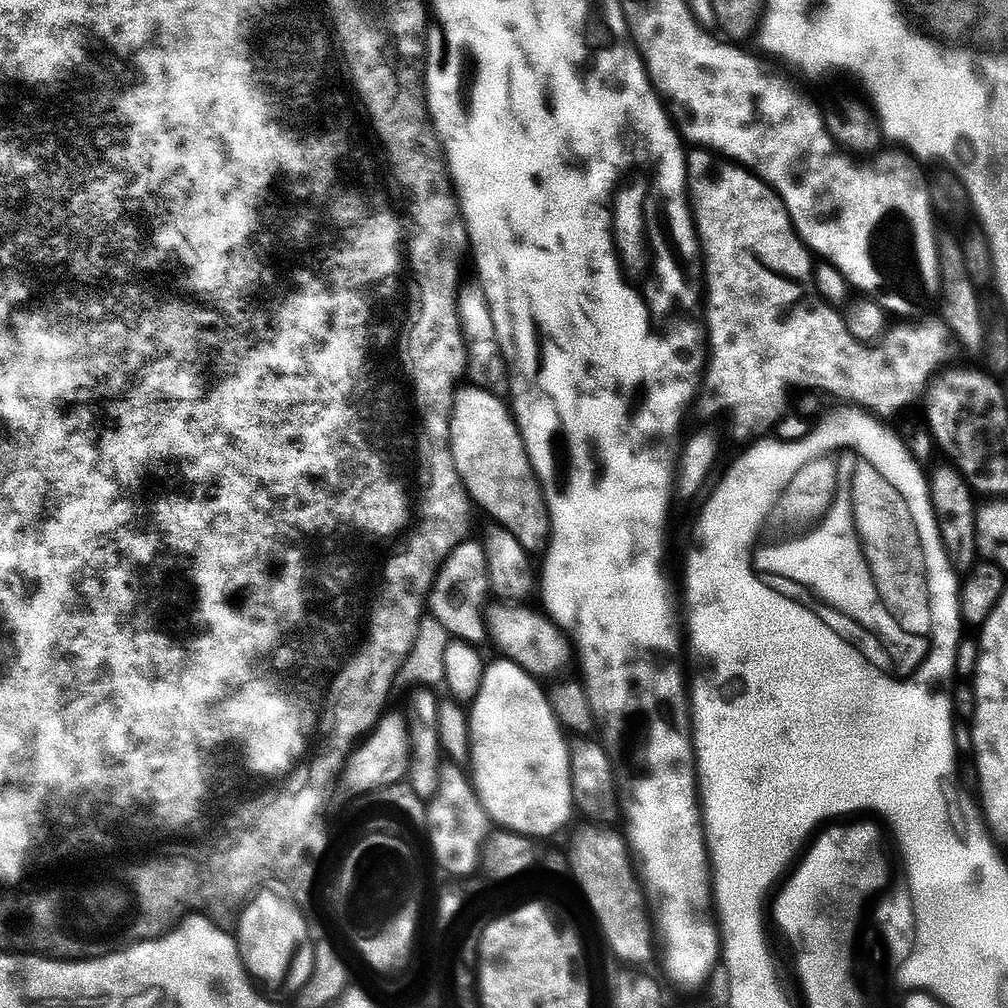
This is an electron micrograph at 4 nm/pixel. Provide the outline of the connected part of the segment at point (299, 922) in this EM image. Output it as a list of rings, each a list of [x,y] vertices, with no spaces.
[[[272,890],[257,892],[244,905],[238,916],[240,925],[234,931],[234,939],[240,947],[244,968],[253,981],[273,997],[292,998],[300,993],[306,982],[310,982],[310,974],[314,974],[314,935],[308,929],[308,920],[300,913],[301,905],[295,899],[268,891]]]

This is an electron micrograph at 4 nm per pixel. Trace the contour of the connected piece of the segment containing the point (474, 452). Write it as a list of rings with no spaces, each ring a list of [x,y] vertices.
[[[461,387],[456,394],[456,405],[452,407],[452,425],[448,435],[448,447],[454,458],[454,466],[460,475],[460,481],[468,492],[468,499],[477,509],[481,508],[486,515],[499,527],[510,530],[514,538],[518,538],[520,545],[530,554],[540,554],[547,549],[550,539],[550,525],[548,522],[548,505],[544,503],[544,494],[540,490],[540,483],[532,473],[524,443],[516,421],[512,419],[509,405],[498,400],[493,391],[487,387]]]

